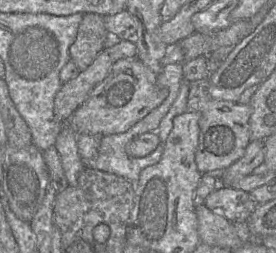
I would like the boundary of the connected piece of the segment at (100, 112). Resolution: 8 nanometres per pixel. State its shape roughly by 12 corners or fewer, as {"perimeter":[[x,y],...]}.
{"perimeter":[[138,58],[120,59],[65,125],[124,133],[168,90]]}

